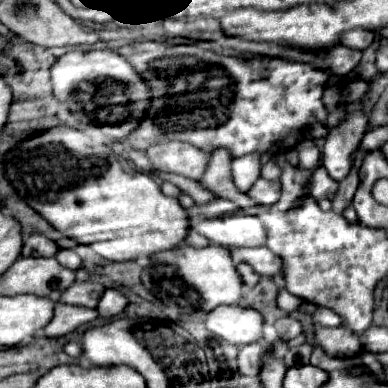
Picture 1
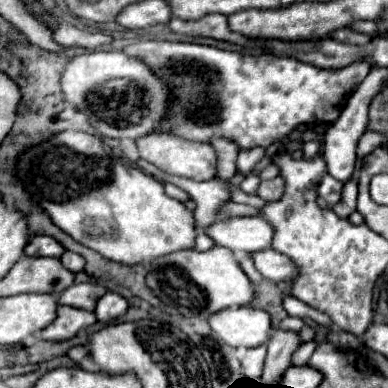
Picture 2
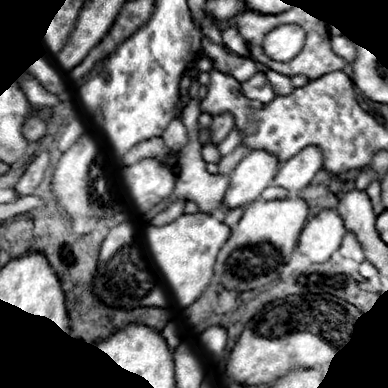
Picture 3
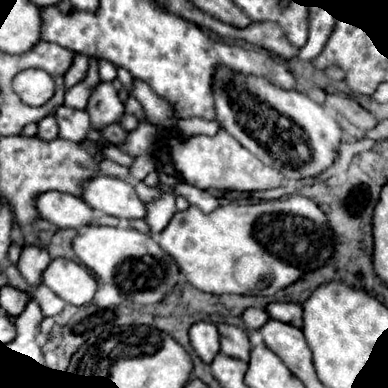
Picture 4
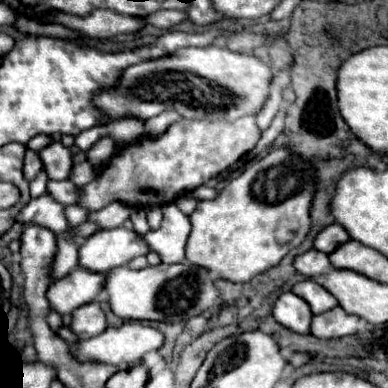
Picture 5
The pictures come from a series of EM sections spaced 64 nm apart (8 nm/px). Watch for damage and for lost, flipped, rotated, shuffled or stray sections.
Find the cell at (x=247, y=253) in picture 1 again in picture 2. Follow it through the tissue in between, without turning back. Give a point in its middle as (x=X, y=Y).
(x=276, y=267)

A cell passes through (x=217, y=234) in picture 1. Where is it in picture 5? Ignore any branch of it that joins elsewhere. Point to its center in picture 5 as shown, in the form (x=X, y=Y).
(x=109, y=249)

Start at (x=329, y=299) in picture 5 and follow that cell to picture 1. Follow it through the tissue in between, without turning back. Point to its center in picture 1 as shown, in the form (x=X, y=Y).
(x=89, y=294)

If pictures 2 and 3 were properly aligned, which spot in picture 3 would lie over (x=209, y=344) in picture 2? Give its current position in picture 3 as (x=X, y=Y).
(x=308, y=278)

